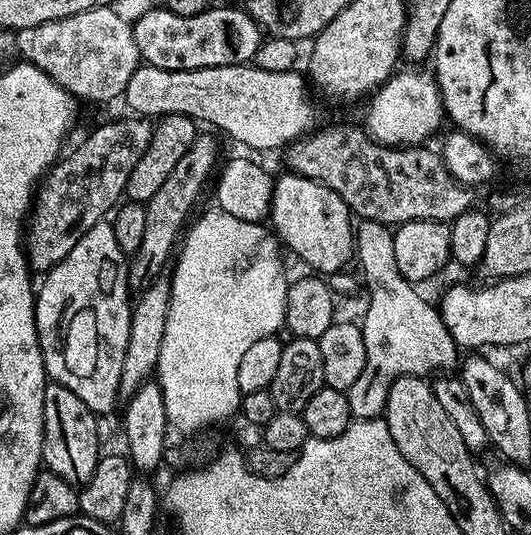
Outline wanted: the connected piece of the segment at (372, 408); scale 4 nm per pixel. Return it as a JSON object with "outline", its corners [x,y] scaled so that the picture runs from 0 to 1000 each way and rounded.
{"outline":[[[678,409],[667,424],[667,477],[678,484],[678,507],[684,535],[693,535],[693,576],[685,581],[685,604],[676,606],[682,637],[689,637],[689,690],[682,690],[682,705],[667,712],[653,731],[659,750],[659,772],[665,785],[712,783],[723,774],[723,759],[731,748],[734,720],[750,712],[750,705],[787,701],[814,705],[823,697],[844,697],[861,684],[863,650],[855,630],[847,630],[847,615],[832,600],[827,579],[814,574],[789,551],[785,538],[750,510],[750,488],[742,488],[740,426],[727,417]]]}

